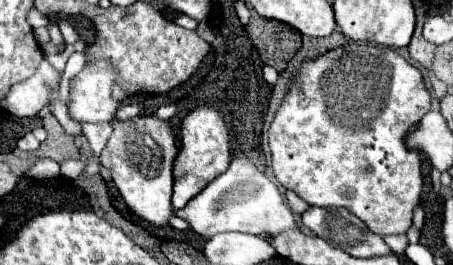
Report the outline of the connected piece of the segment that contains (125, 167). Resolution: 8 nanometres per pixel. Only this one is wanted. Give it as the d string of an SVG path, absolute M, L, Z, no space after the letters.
M135 117L131 121L113 121L115 131L109 137L101 163L111 171L113 183L119 189L127 207L141 217L143 221L155 227L167 227L169 219L175 217L175 209L171 205L171 189L173 189L173 159L177 155L175 135L169 121L149 117Z

